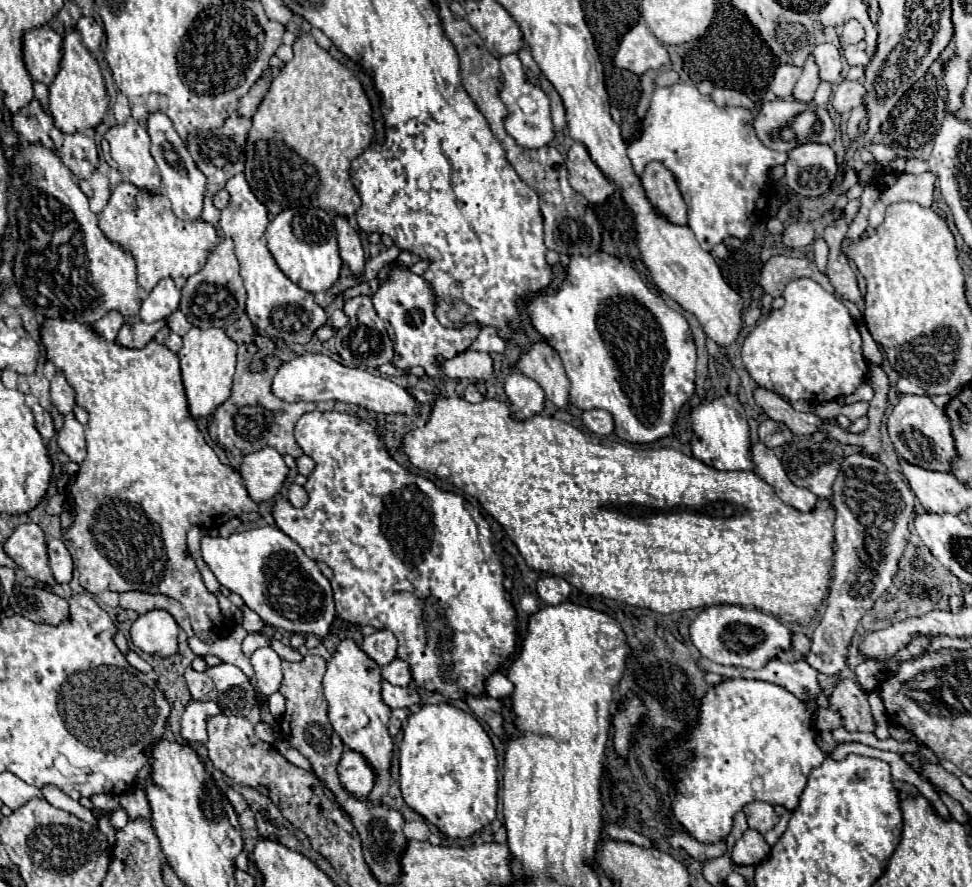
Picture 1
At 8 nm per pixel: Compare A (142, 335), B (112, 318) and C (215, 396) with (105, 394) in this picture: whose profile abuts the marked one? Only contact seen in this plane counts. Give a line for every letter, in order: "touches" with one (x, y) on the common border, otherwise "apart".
A: touches (132, 347)
B: touches (101, 336)
C: touches (184, 388)

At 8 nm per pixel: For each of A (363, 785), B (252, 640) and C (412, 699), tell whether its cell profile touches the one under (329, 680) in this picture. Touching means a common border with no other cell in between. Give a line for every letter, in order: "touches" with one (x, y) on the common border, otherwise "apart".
A: touches (362, 755)
B: apart
C: touches (381, 696)

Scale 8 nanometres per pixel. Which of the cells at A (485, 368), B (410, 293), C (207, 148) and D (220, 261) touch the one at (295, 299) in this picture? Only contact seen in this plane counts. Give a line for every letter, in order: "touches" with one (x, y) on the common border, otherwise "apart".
A: apart
B: apart
C: touches (219, 225)
D: touches (239, 271)

